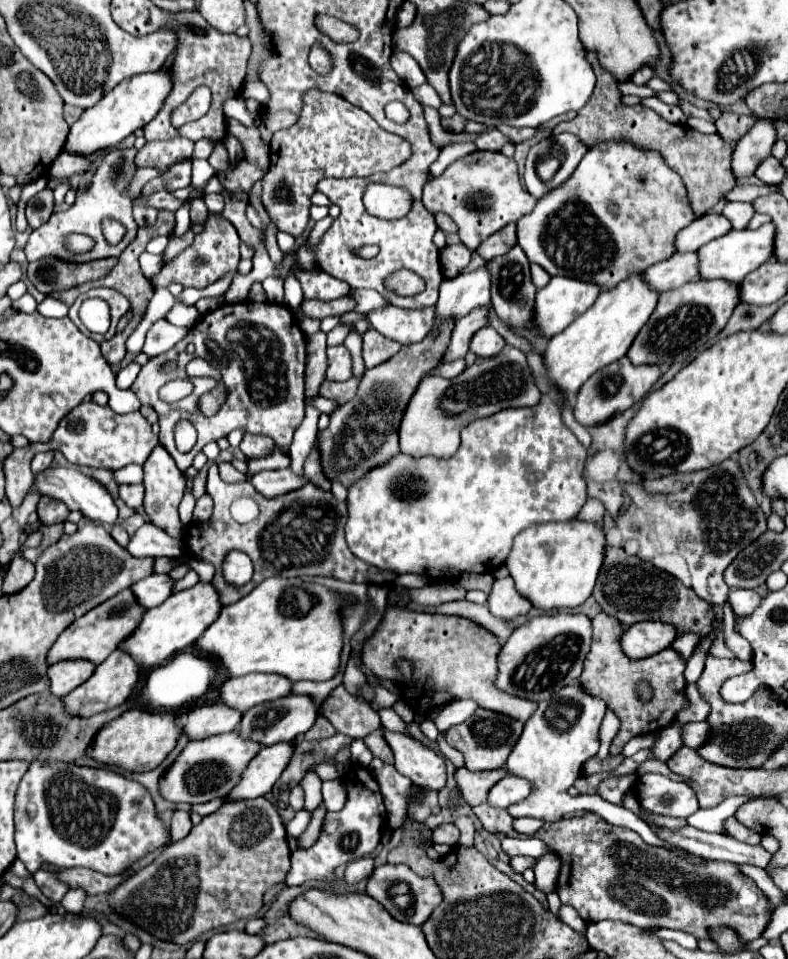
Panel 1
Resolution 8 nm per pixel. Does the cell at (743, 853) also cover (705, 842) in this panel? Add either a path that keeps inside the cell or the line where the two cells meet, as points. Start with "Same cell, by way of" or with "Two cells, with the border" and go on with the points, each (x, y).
Same cell, by way of (724, 844)

